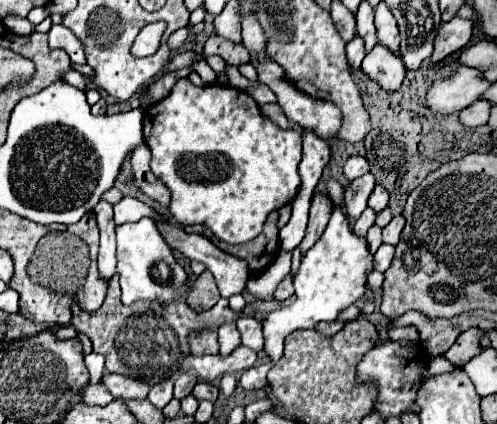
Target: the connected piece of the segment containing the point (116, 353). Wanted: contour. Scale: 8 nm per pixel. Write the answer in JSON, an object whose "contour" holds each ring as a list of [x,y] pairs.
{"contour":[[[108,281],[108,293],[106,293],[106,299],[102,303],[102,307],[94,313],[90,311],[84,311],[80,309],[80,305],[76,301],[72,301],[72,327],[84,335],[90,337],[92,345],[94,345],[94,351],[96,353],[102,353],[106,357],[106,369],[110,373],[124,373],[124,375],[140,375],[140,379],[144,379],[146,383],[150,385],[156,385],[158,381],[162,381],[162,377],[170,379],[176,371],[178,371],[178,365],[180,361],[184,361],[188,355],[190,355],[190,349],[188,349],[188,335],[192,331],[202,331],[202,329],[218,329],[222,323],[228,323],[228,321],[236,321],[238,315],[228,307],[228,299],[220,299],[210,311],[204,311],[204,313],[194,313],[184,297],[178,297],[178,299],[172,299],[168,303],[164,301],[134,301],[132,305],[122,305],[120,303],[120,291],[118,291],[118,281]]]}

